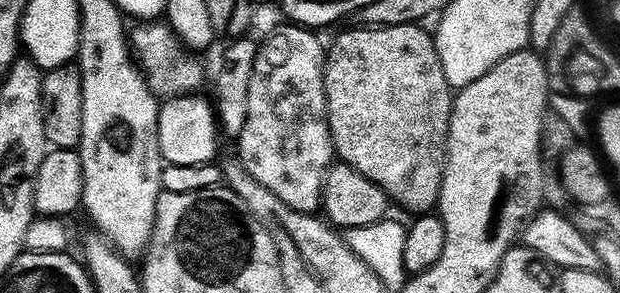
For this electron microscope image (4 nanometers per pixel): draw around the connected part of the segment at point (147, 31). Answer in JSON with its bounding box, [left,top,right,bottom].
[127,21,207,97]

